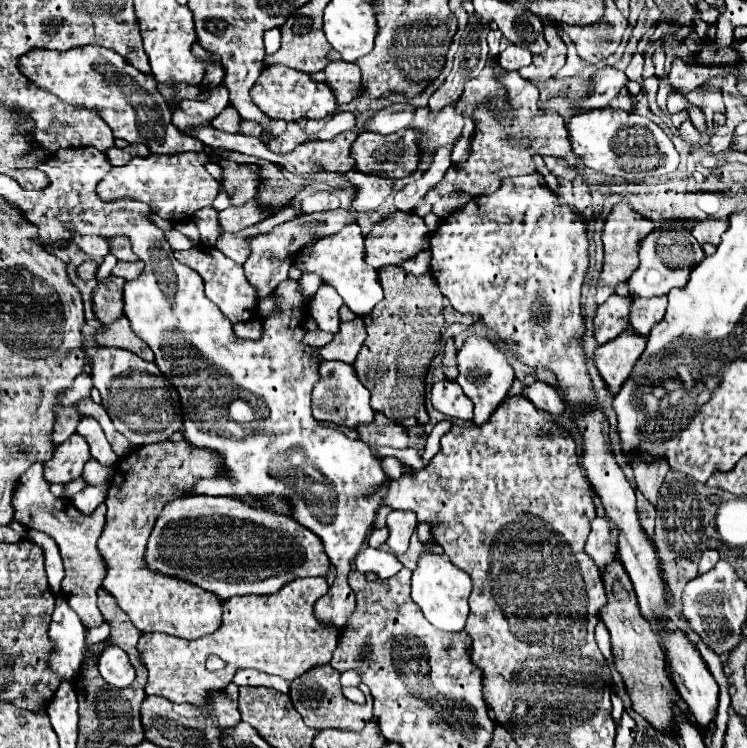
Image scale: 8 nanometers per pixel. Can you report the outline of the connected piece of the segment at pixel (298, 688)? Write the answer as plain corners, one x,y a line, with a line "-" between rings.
329,664
313,668
299,676
297,680
291,682
291,702
295,710
303,716
303,722
309,728
315,730
325,730
325,728
339,728
339,730
351,730
351,732
361,732
363,726
373,718
373,698
369,692
365,692
367,702
365,704
355,704
349,702
341,694
341,682
339,682
339,672
333,670

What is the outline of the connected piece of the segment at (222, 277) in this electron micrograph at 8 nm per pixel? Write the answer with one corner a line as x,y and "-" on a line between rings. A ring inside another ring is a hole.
195,246
195,248
189,248
189,250
183,250
183,252
173,252
175,258
193,268
201,278
203,282
207,282
207,296
217,304
221,306
221,312
233,322
247,322
253,318
253,312
257,312
257,292
249,286
245,274
243,274
243,266
229,260
225,254
221,254
217,248
209,248
209,246

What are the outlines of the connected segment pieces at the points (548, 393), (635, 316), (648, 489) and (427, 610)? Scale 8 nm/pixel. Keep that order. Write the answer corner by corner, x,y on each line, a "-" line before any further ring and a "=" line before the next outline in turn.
535,382
525,388
525,396
535,404
535,408
551,414
561,414
563,412
563,402
557,396
555,388
545,384
545,382
=
667,296
635,298
631,304
631,316
629,316
631,332
639,336
647,336
651,326
663,318
665,306
667,306
=
633,462
633,474
637,488
641,494
657,508
657,498
659,498
659,488
665,482
667,474
667,462
655,462
655,464
643,464
643,462
=
423,546
423,554
419,560
419,566
413,572
411,586
413,586
411,598
419,604
425,618
435,628
439,628
443,632
461,632
465,628
467,614
469,614
467,600
469,600
469,594
473,590
473,584
471,584
471,578
467,576
467,572
453,566
445,556
431,554
429,548

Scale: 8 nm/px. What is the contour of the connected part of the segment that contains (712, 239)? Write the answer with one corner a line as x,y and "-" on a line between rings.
701,220
701,222
695,222
695,228
693,228
693,236
697,238
699,244
703,242
709,242
709,244
719,244
721,240
721,234
727,230
727,222
717,222
717,220

